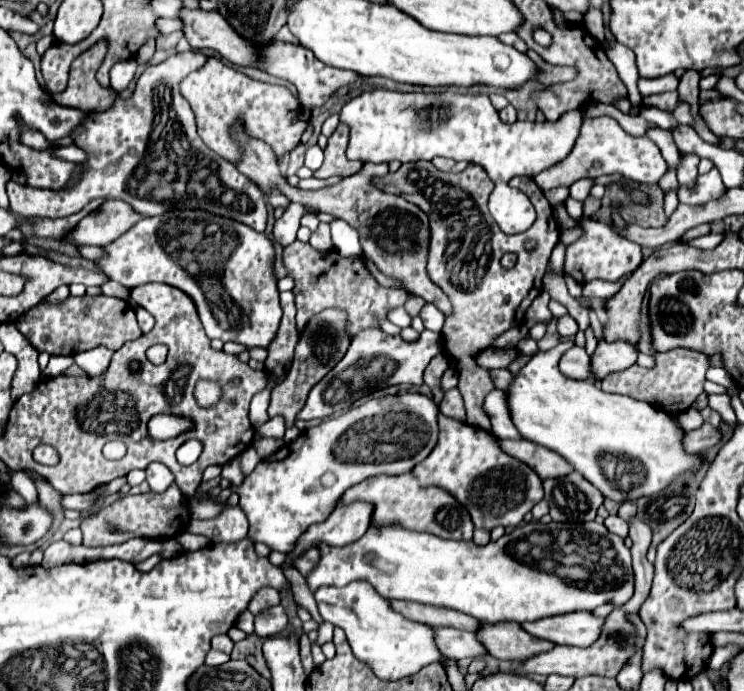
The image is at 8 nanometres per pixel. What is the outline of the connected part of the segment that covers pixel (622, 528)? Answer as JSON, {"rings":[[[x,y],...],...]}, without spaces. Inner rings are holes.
{"rings":[[[608,515],[608,517],[604,519],[604,525],[608,527],[610,533],[616,533],[616,535],[620,535],[620,537],[626,537],[626,535],[628,535],[628,523],[626,523],[624,519],[620,519],[618,515]]]}

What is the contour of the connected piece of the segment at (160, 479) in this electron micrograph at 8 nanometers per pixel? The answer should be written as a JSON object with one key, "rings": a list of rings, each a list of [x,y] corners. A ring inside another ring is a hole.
{"rings":[[[150,463],[146,467],[146,481],[154,493],[164,493],[170,485],[174,485],[174,475],[166,465]]]}

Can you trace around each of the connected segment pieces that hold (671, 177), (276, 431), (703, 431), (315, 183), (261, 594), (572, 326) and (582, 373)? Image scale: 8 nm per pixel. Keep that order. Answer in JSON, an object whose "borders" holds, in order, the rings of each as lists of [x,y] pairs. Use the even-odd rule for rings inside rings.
{"borders":[[[[668,169],[668,173],[662,177],[662,181],[658,183],[660,187],[662,187],[662,191],[664,193],[668,193],[668,191],[678,191],[678,181],[676,181],[676,171],[672,171],[672,169]]],[[[272,417],[268,419],[264,425],[258,427],[258,431],[262,433],[262,437],[270,437],[270,439],[282,439],[284,437],[284,419],[282,417]]],[[[704,423],[700,429],[686,433],[686,451],[706,451],[722,441],[722,431],[718,427],[712,427],[710,423]]],[[[334,176],[325,180],[318,180],[312,177],[300,180],[300,183],[298,183],[298,187],[302,187],[302,189],[306,190],[317,190],[335,185],[338,183],[338,181],[342,181],[342,178],[339,176]]],[[[264,587],[264,589],[260,589],[260,591],[254,595],[254,599],[252,599],[250,605],[248,605],[248,611],[252,611],[252,615],[258,615],[258,613],[262,613],[264,609],[270,609],[270,607],[274,607],[274,605],[278,605],[278,603],[280,603],[280,593],[278,593],[276,589]]],[[[564,315],[558,319],[558,333],[562,337],[572,337],[572,335],[576,335],[576,331],[578,331],[578,325],[570,315]]],[[[584,347],[568,349],[560,359],[560,371],[572,379],[588,379],[590,375],[590,357]]]]}

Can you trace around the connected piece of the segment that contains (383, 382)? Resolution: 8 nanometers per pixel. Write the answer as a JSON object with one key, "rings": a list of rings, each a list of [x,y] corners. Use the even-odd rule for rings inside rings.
{"rings":[[[380,329],[360,331],[352,339],[342,361],[322,381],[318,381],[312,387],[308,401],[306,401],[304,409],[300,411],[298,419],[308,421],[308,419],[330,417],[338,411],[348,409],[352,403],[356,403],[364,395],[370,395],[388,385],[398,385],[398,383],[422,385],[422,373],[424,373],[426,365],[430,363],[430,359],[440,353],[440,349],[442,349],[440,345],[442,345],[442,337],[440,337],[440,333],[434,333],[434,331],[424,331],[420,335],[420,339],[414,343],[406,343],[402,337],[386,335]]]}

